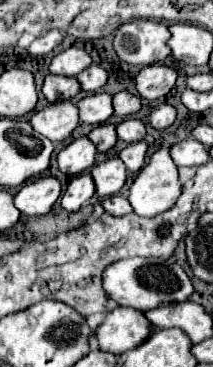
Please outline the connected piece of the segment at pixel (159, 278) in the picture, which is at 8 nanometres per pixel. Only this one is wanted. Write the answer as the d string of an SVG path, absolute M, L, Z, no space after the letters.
M154 257L120 259L118 263L106 267L102 281L104 281L104 291L118 305L134 307L140 311L150 311L154 307L160 307L172 301L186 301L194 291L188 275L182 271L180 265L176 263L168 265L164 259L154 259Z

